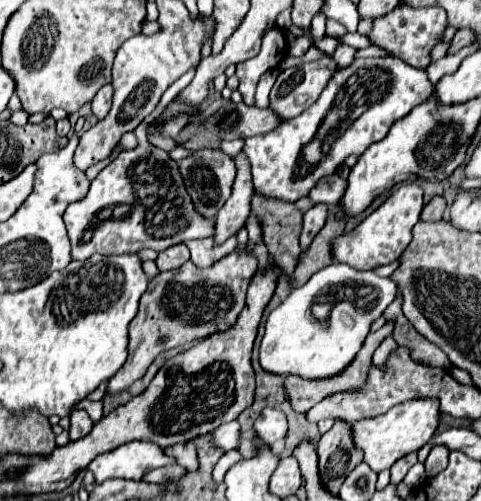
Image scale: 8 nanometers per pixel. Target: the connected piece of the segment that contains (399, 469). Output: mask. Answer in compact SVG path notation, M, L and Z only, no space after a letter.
M408 453L406 457L402 457L402 459L398 459L394 465L392 465L392 477L390 477L390 481L394 483L394 485L398 485L402 479L404 479L404 475L406 475L406 471L416 463L418 459L416 459L416 453Z

